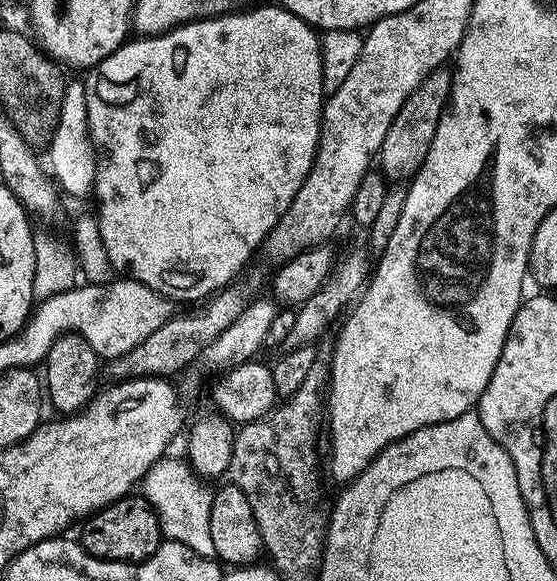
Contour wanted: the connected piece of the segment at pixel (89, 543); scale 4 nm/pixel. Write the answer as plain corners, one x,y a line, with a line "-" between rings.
141,493
127,494
102,511
94,511
84,520
83,526
79,542
86,553
97,559
113,559
116,563
141,563
163,542
157,511

